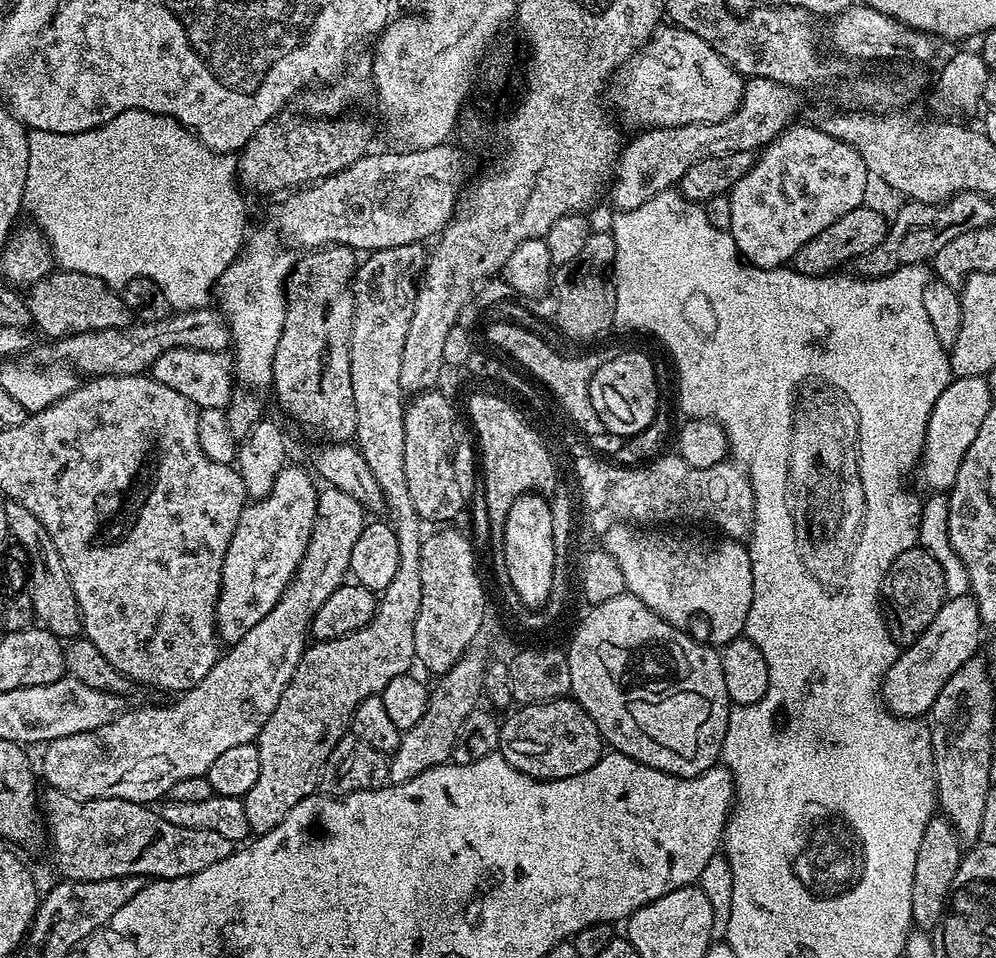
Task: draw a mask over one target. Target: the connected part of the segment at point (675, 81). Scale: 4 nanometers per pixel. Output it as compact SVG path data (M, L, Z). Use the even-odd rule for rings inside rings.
M675 26L657 28L651 40L628 61L626 71L628 73L620 84L620 112L636 130L722 122L722 118L730 118L730 114L738 110L746 83L745 77L719 56L709 44L702 42L698 34L690 34L686 29Z

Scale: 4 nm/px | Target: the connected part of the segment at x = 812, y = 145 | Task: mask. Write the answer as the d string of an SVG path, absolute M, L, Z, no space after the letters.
M793 123L791 126L785 128L781 136L774 137L762 149L759 155L755 157L752 169L732 187L730 193L730 231L736 243L736 251L753 268L778 268L787 265L795 257L796 251L802 246L806 246L806 242L810 242L810 238L814 238L814 234L822 234L822 230L826 230L826 226L830 226L830 222L838 222L838 218L842 218L842 214L850 214L850 210L861 207L865 203L864 195L868 192L870 173L866 162L862 162L858 150L854 150L846 142L842 142L838 138L826 134L818 126L812 125L811 128L808 124L800 123Z

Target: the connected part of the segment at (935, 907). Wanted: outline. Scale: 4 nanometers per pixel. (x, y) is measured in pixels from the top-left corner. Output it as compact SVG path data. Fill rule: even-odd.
M933 815L932 821L922 830L922 843L918 846L918 859L914 862L914 886L910 886L910 906L912 907L912 923L917 929L932 930L939 925L947 907L948 898L952 894L952 883L960 872L962 845L954 826L943 815Z

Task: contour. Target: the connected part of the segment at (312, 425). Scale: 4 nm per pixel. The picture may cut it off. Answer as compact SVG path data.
M333 244L331 246L325 246L323 248L318 248L315 250L308 250L303 253L304 257L297 259L293 263L291 272L288 273L288 279L286 281L286 287L284 290L284 300L288 305L286 306L286 318L284 319L284 325L282 326L282 334L278 338L278 350L274 350L274 366L272 367L272 388L276 396L280 399L280 404L301 424L304 428L309 428L312 432L317 432L318 435L324 436L320 438L327 438L332 442L348 442L353 439L356 435L356 411L354 410L354 386L350 386L350 330L352 329L352 319L354 318L354 294L352 293L352 278L356 274L358 267L358 256L353 249L347 248L345 244Z

